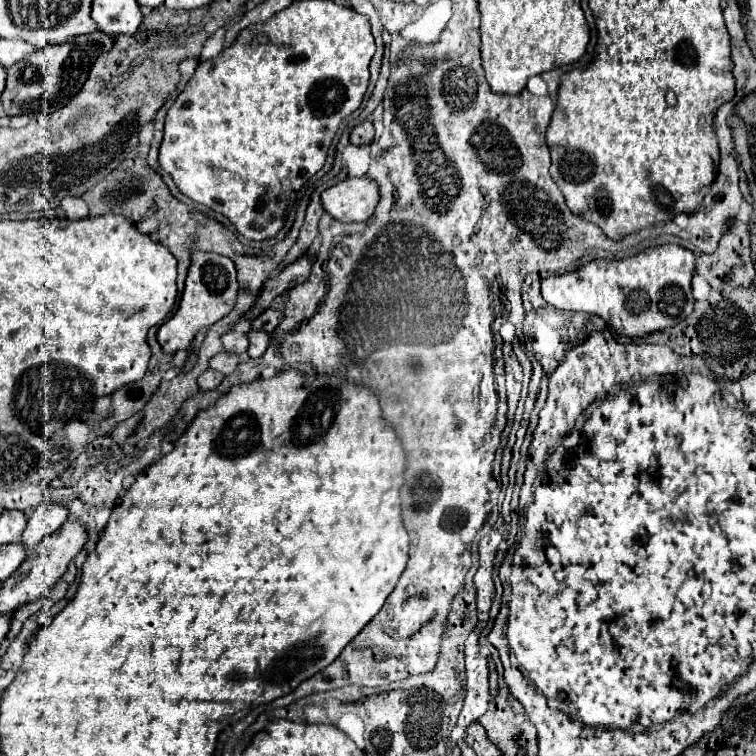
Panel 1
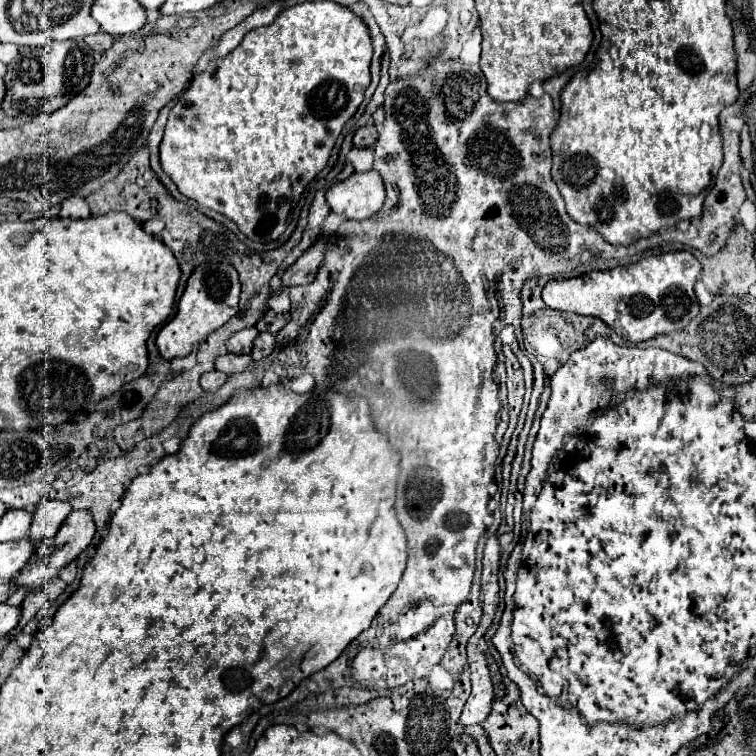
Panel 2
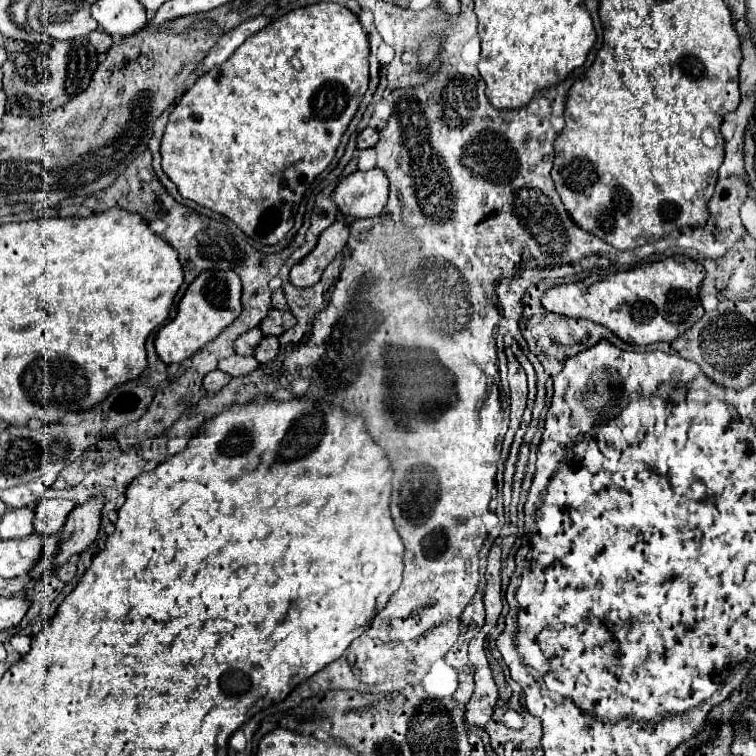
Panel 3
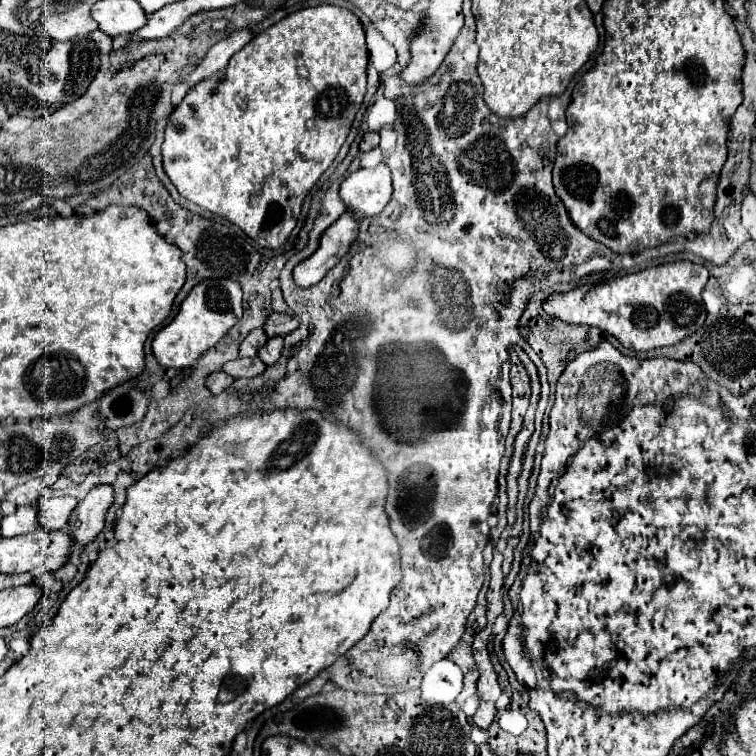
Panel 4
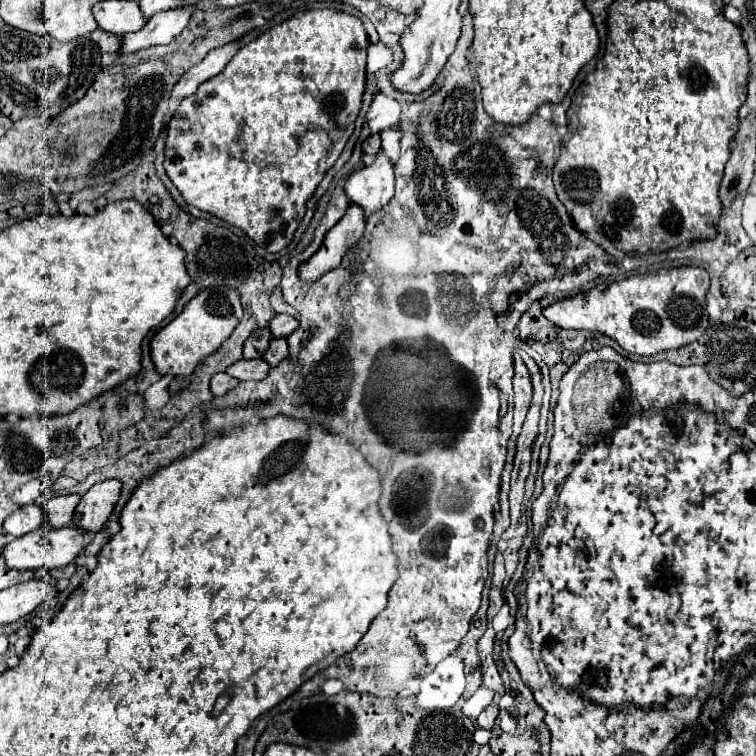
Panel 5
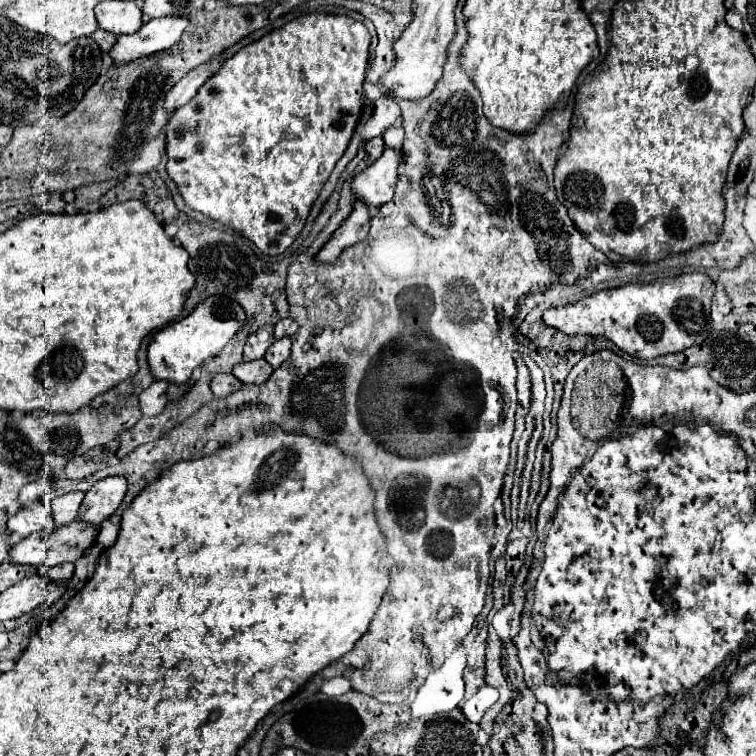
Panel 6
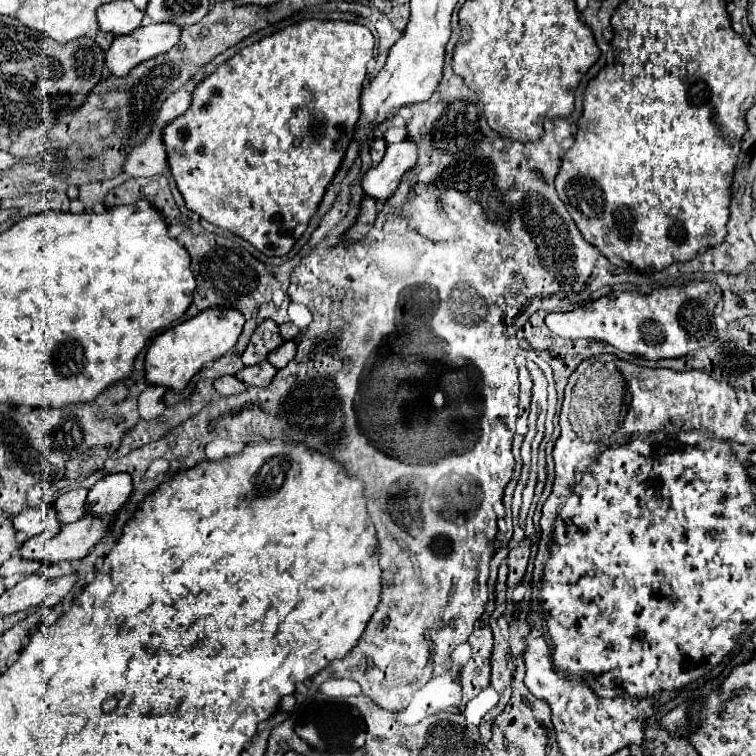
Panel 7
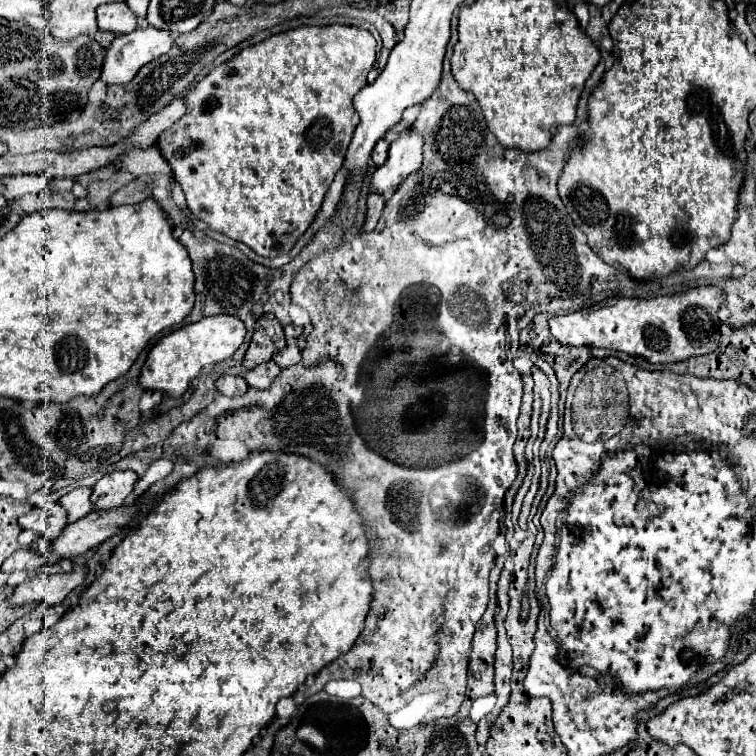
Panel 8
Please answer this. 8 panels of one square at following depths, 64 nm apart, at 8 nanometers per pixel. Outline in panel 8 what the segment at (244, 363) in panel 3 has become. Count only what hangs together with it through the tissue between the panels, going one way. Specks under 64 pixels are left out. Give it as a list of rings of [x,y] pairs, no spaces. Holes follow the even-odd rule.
[[[270,360],[270,362],[258,364],[256,368],[244,372],[242,378],[248,382],[248,386],[254,386],[254,388],[264,390],[264,388],[268,388],[268,386],[272,384],[272,380],[274,380],[278,374],[280,374],[280,368],[278,368],[276,364],[272,364],[272,360]]]

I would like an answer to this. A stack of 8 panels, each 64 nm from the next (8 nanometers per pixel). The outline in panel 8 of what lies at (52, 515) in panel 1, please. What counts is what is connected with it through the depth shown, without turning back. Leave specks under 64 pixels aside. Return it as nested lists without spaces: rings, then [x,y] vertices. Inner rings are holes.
[[[76,488],[68,494],[64,494],[58,502],[60,506],[66,510],[66,518],[68,522],[76,522],[82,516],[86,516],[88,512],[92,512],[92,502],[90,502],[90,488]]]

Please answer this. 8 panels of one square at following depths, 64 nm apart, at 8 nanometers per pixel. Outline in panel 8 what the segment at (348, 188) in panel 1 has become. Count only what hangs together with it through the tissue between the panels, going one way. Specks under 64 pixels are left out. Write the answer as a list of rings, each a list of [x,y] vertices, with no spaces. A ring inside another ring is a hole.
[[[408,130],[400,140],[390,144],[388,158],[378,166],[370,180],[370,190],[386,194],[388,190],[400,186],[400,182],[416,172],[422,164],[422,140],[418,132]]]

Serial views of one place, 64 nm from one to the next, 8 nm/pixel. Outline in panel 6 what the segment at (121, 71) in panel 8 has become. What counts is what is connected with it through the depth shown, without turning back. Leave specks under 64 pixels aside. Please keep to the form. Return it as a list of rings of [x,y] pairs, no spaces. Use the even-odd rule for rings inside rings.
[[[162,16],[144,24],[134,34],[118,36],[116,48],[112,48],[110,56],[114,62],[128,62],[140,56],[148,56],[152,52],[160,52],[176,44],[188,26],[188,18],[182,16]]]

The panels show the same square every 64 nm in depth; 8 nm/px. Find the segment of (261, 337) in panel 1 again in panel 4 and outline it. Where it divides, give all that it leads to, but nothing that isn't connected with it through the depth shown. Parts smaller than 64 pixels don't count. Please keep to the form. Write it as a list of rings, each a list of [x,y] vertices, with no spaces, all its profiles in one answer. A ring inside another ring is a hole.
[[[282,336],[268,338],[268,342],[264,344],[264,348],[260,348],[258,358],[260,358],[264,364],[274,364],[274,362],[280,358],[282,346],[284,346],[284,338],[282,338]]]

